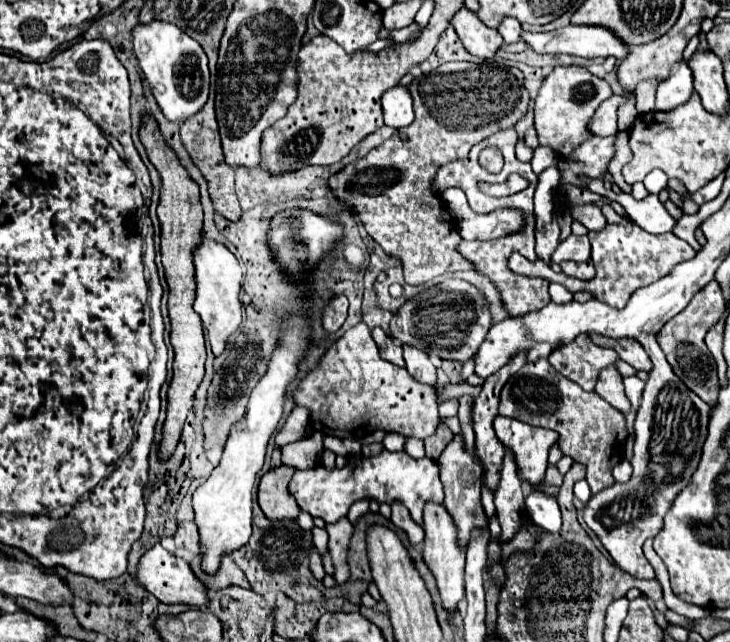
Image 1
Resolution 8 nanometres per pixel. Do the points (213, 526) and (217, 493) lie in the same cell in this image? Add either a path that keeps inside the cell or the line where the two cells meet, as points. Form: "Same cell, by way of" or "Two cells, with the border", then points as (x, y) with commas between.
Same cell, by way of (217, 510)

